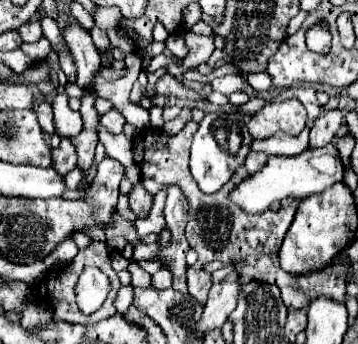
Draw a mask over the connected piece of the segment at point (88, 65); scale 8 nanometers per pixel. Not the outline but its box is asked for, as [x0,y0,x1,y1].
[62,24,100,88]

